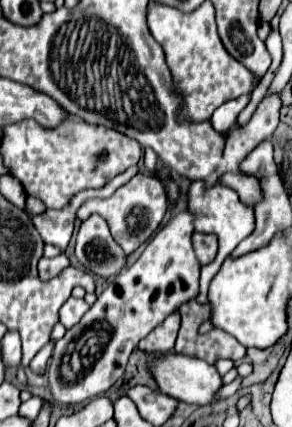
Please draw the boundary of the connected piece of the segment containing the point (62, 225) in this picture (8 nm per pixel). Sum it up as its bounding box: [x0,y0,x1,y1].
[32,167,138,249]

